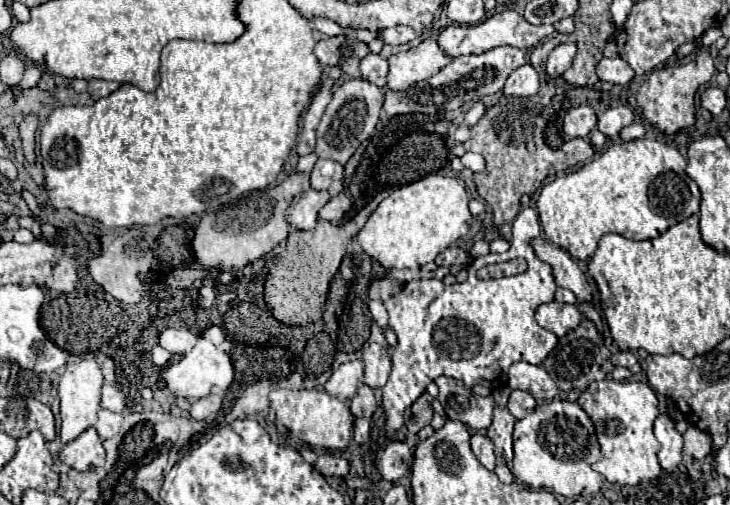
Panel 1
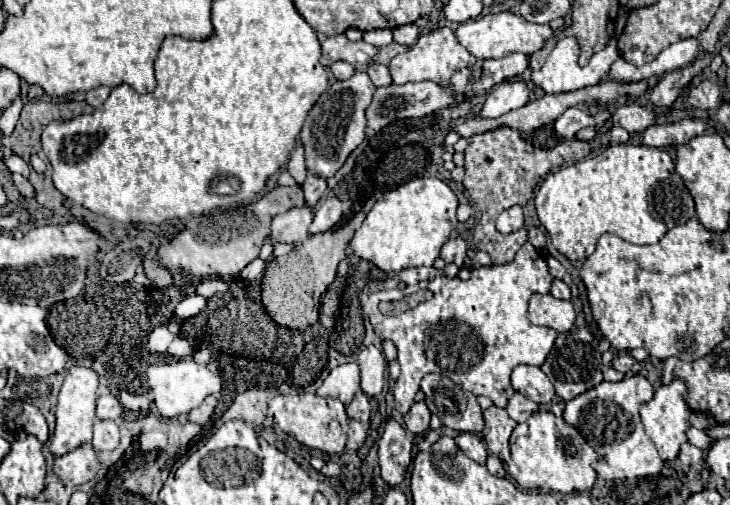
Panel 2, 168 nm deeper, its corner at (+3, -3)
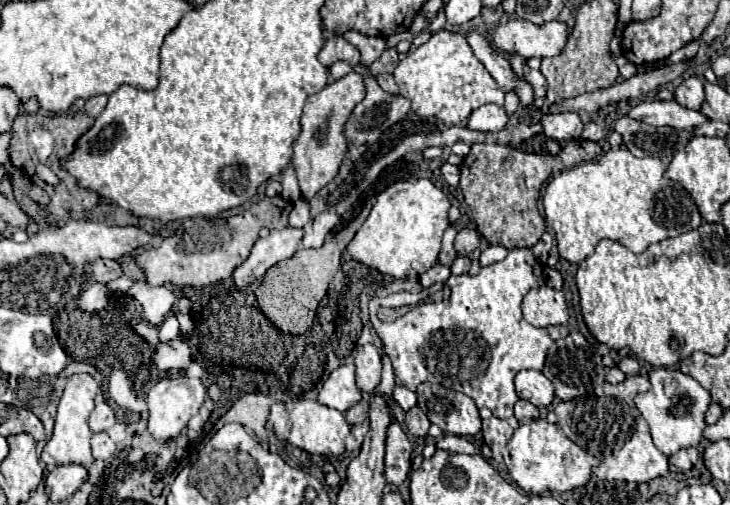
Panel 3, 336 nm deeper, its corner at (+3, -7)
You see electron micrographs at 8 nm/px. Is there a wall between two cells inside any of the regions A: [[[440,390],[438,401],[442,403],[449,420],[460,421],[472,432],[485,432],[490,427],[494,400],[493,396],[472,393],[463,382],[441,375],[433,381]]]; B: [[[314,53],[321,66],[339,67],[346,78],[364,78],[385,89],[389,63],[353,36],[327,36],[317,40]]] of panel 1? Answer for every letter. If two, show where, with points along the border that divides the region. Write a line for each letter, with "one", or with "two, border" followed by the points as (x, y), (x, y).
A: one
B: two, border (371, 52), (358, 65), (361, 77)

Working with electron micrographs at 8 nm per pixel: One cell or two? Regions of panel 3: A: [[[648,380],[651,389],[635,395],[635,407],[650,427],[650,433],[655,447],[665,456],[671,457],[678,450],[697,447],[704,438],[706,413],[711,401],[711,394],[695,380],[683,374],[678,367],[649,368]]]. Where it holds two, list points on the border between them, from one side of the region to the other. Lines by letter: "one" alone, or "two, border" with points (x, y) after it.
A: one

